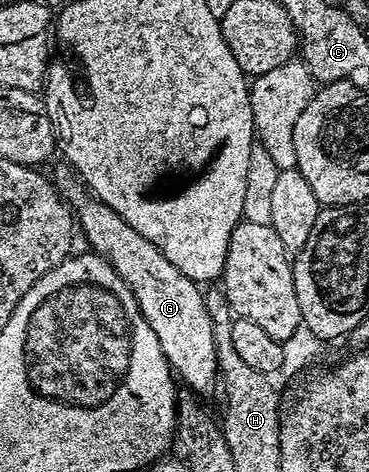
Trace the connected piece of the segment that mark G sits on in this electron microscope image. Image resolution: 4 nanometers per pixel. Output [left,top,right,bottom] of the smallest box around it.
[54,169,217,396]

